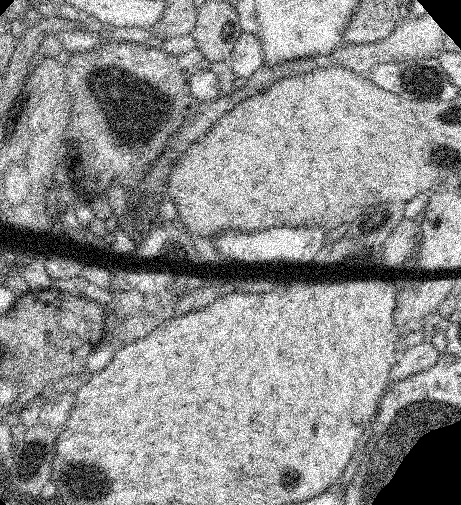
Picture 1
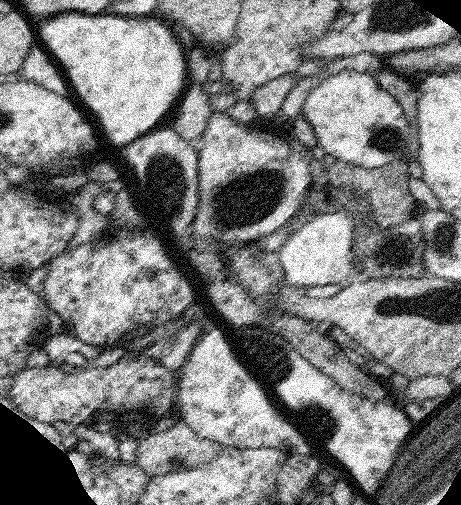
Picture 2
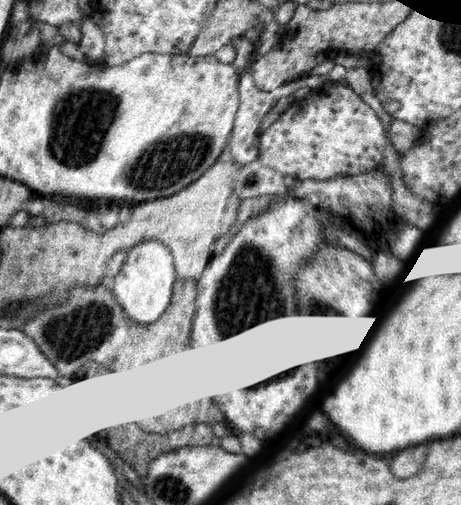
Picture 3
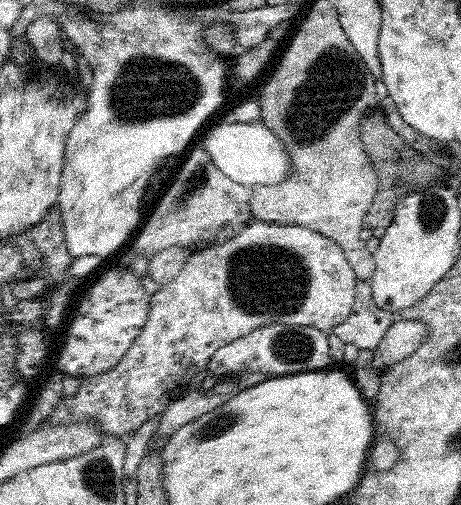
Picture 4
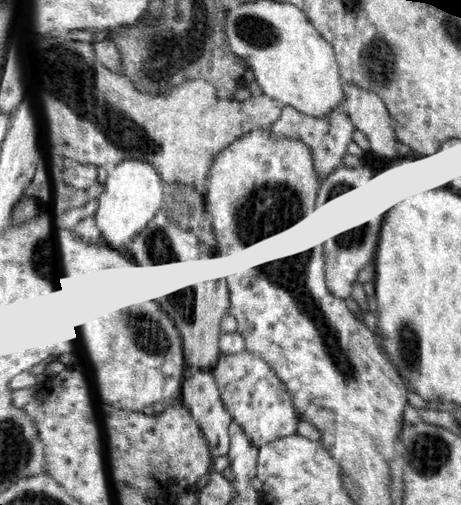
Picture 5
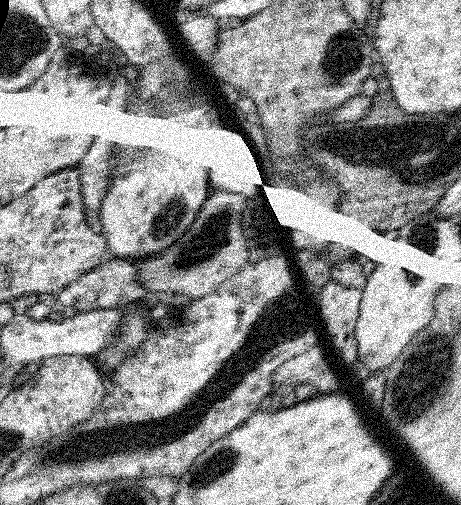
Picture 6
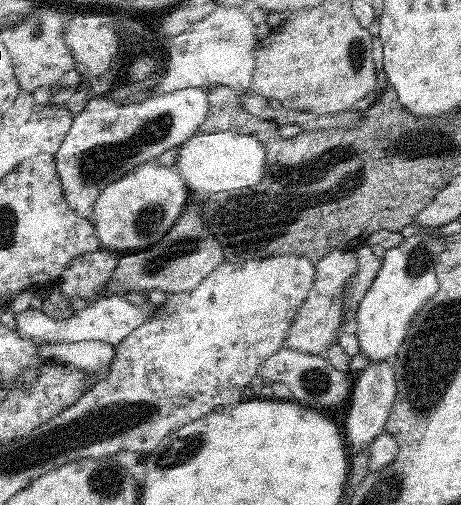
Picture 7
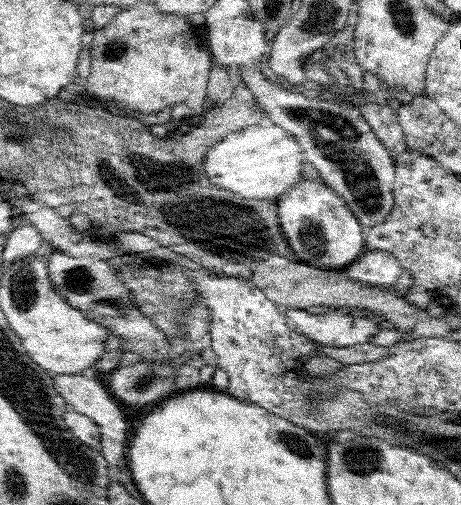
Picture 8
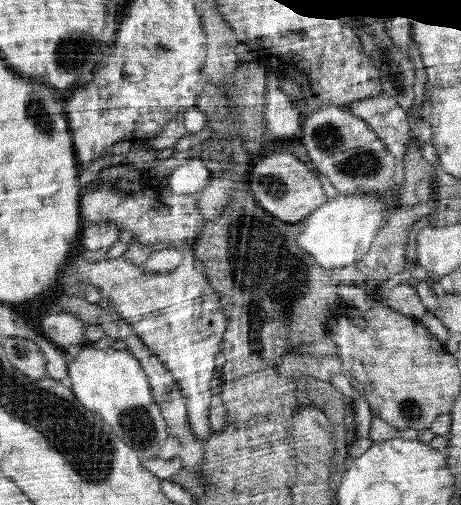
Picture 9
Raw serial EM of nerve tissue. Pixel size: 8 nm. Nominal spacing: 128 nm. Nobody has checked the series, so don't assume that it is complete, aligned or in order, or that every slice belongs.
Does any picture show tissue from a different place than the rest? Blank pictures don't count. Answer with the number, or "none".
1

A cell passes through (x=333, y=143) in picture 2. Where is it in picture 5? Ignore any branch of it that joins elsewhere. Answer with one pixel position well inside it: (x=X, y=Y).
(x=295, y=65)

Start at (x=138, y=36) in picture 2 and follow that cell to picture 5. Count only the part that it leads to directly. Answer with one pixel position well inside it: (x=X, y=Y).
(x=455, y=315)

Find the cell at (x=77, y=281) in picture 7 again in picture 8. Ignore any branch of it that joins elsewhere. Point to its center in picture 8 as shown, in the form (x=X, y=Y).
(x=373, y=268)

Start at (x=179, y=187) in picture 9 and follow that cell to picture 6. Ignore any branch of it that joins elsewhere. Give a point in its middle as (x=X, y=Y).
(x=24, y=340)

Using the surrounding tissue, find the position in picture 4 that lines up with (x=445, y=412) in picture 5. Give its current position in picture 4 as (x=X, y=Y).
(x=133, y=486)

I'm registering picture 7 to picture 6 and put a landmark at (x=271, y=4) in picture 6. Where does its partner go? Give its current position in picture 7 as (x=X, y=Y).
(x=298, y=20)

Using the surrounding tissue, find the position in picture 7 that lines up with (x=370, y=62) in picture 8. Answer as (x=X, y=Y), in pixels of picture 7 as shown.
(x=75, y=71)

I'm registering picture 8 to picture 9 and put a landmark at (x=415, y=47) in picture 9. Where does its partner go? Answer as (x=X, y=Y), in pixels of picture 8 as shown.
(x=460, y=128)

